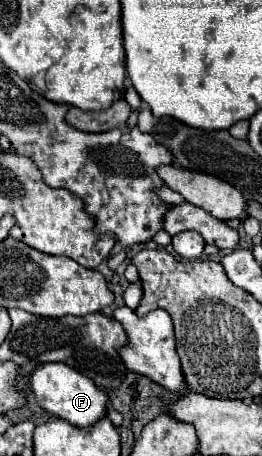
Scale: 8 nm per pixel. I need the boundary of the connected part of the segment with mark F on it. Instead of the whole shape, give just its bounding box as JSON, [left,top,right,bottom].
[27,363,107,427]

